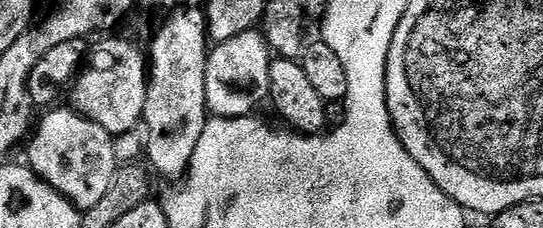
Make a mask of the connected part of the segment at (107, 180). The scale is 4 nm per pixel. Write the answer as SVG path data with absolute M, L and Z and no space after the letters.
M61 108L46 112L49 114L42 121L40 118L38 133L31 139L27 165L55 192L62 193L78 210L84 211L95 207L95 203L107 195L117 177L119 149L114 134L103 131L99 123L88 121L72 108Z

